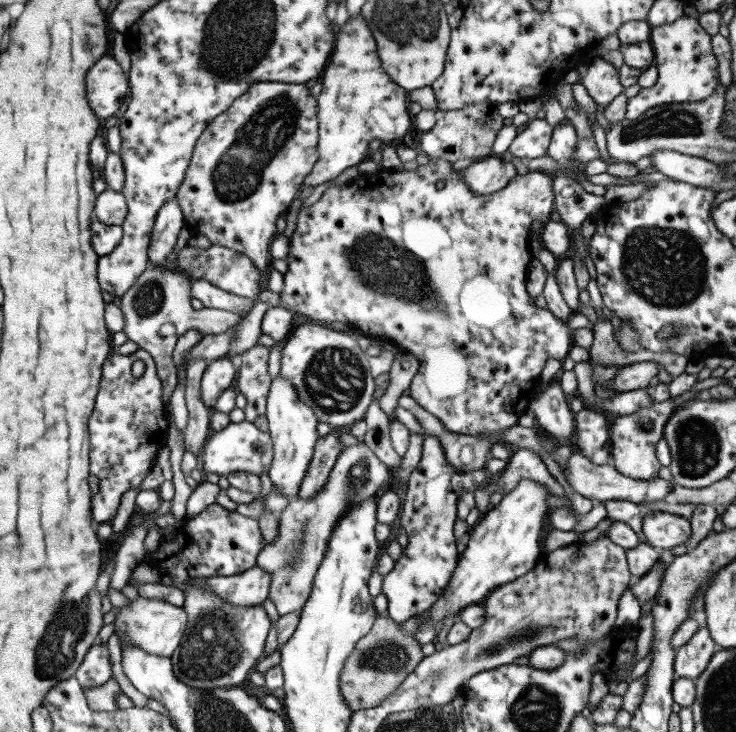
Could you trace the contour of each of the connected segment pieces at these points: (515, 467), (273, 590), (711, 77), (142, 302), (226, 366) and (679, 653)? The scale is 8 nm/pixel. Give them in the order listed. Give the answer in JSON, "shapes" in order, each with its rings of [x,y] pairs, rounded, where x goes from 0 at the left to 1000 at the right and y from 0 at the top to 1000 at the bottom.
{"shapes":[[[[704,612],[692,624],[688,639],[675,656],[675,667],[679,671],[675,673],[688,676],[697,669],[705,656],[724,656],[724,658],[740,664],[740,669],[749,678],[761,680],[765,684],[765,693],[773,694],[779,699],[781,710],[787,710],[788,705],[777,694],[765,667],[749,652],[746,642],[740,641],[740,634],[734,623],[716,612]]],[[[492,597],[485,600],[490,602],[463,613],[442,663],[425,682],[401,680],[391,686],[379,704],[374,739],[359,745],[348,760],[348,770],[365,783],[364,816],[379,842],[408,836],[412,831],[427,784],[442,757],[450,724],[458,710],[463,710],[466,699],[530,664],[531,642],[499,612]]],[[[935,16],[912,33],[885,37],[879,57],[887,68],[886,89],[893,94],[893,109],[887,117],[870,120],[863,131],[851,137],[849,164],[865,163],[865,158],[882,148],[897,142],[951,138],[970,124],[971,117],[977,113],[974,85],[966,68],[965,49],[950,37],[946,20]]],[[[200,366],[189,378],[183,381],[183,385],[173,395],[173,399],[163,404],[163,422],[168,434],[168,444],[166,448],[167,456],[173,458],[173,462],[178,467],[185,467],[188,475],[201,481],[209,492],[213,514],[219,523],[219,541],[220,551],[226,563],[231,564],[230,544],[232,536],[238,530],[239,512],[238,499],[232,493],[232,481],[235,481],[235,473],[238,466],[246,456],[254,454],[258,448],[265,448],[276,458],[295,456],[307,452],[311,447],[321,444],[326,440],[327,432],[322,428],[317,428],[308,423],[264,423],[257,414],[260,404],[257,403],[257,391],[260,391],[261,380],[254,372],[232,372],[232,369],[216,369]]],[[[302,486],[298,490],[287,492],[279,501],[272,516],[272,542],[281,557],[288,560],[295,542],[314,527],[314,522],[321,514],[319,497],[318,493]]],[[[951,846],[951,857],[936,874],[916,889],[914,921],[917,925],[946,928],[974,888],[963,862]]]]}

